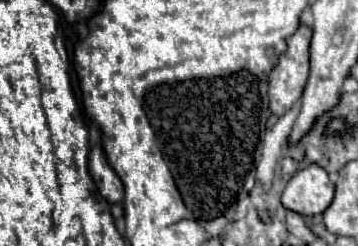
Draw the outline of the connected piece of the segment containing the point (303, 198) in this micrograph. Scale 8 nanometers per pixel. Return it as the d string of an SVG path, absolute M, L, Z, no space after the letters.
M311 164L295 172L287 182L281 194L281 204L297 214L315 216L323 214L323 210L331 204L333 192L335 184L329 180L329 174L321 166Z

